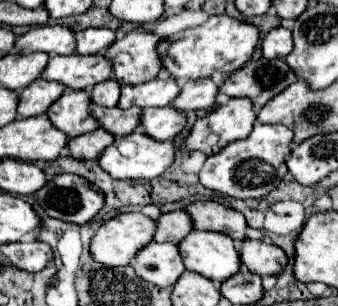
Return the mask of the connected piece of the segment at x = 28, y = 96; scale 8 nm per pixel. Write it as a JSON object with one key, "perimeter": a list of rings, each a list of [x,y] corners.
{"perimeter":[[[36,79],[32,85],[18,93],[18,117],[42,115],[60,95],[64,93],[64,85],[56,81]]]}

